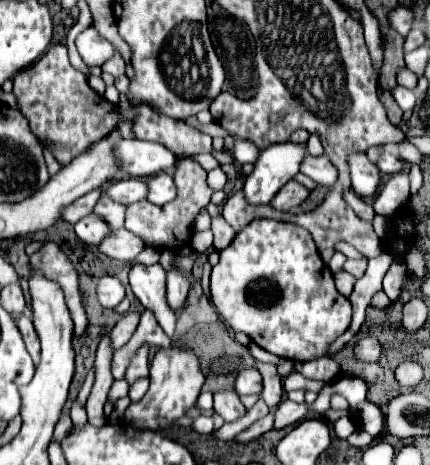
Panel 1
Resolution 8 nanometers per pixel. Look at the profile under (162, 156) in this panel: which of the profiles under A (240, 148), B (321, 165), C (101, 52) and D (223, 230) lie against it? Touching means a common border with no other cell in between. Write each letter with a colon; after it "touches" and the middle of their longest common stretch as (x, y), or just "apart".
A: apart
B: apart
C: apart
D: apart

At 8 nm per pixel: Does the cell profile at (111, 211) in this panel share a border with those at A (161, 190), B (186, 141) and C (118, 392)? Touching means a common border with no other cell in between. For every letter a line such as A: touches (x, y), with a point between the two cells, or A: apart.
A: apart
B: apart
C: apart

